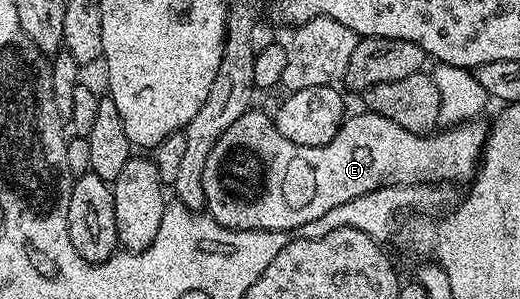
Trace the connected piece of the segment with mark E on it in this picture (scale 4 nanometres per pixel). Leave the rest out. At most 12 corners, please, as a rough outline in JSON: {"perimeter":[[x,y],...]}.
{"perimeter":[[249,110],[203,167],[221,226],[290,233],[476,175],[488,129],[348,115],[297,146]]}

